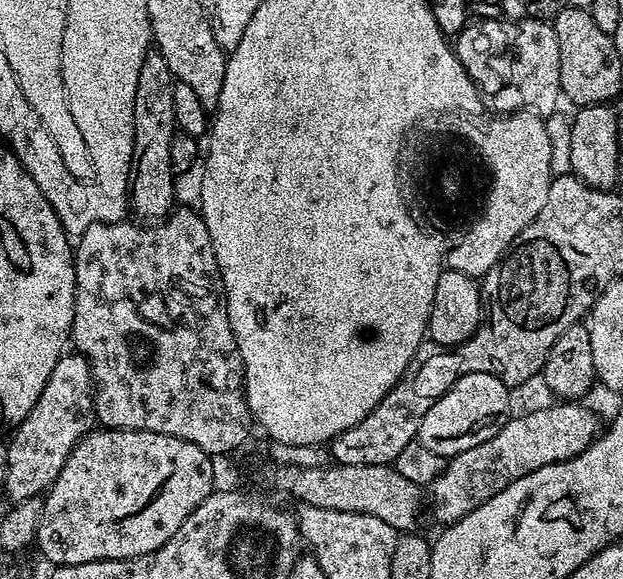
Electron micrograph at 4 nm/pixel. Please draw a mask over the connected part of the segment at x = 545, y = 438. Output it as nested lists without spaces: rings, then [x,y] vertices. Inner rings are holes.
[[[556,401],[553,402],[551,407],[546,409],[538,409],[537,411],[524,411],[517,414],[515,417],[509,418],[506,425],[502,425],[502,429],[498,429],[498,433],[494,433],[494,437],[490,437],[490,441],[482,441],[482,445],[474,445],[474,449],[466,449],[462,453],[451,456],[445,462],[444,472],[433,481],[430,488],[430,494],[432,494],[432,515],[440,522],[440,525],[451,525],[457,523],[463,515],[470,513],[474,509],[478,509],[478,505],[482,505],[486,501],[490,501],[490,497],[494,497],[498,493],[502,493],[502,489],[506,489],[506,485],[510,485],[514,481],[518,481],[522,477],[526,477],[530,473],[534,473],[538,469],[542,469],[546,465],[554,465],[555,463],[561,463],[567,459],[573,459],[578,457],[584,450],[589,447],[595,439],[601,434],[602,423],[600,427],[600,419],[591,411],[588,407],[583,407],[585,404],[580,401]]]

